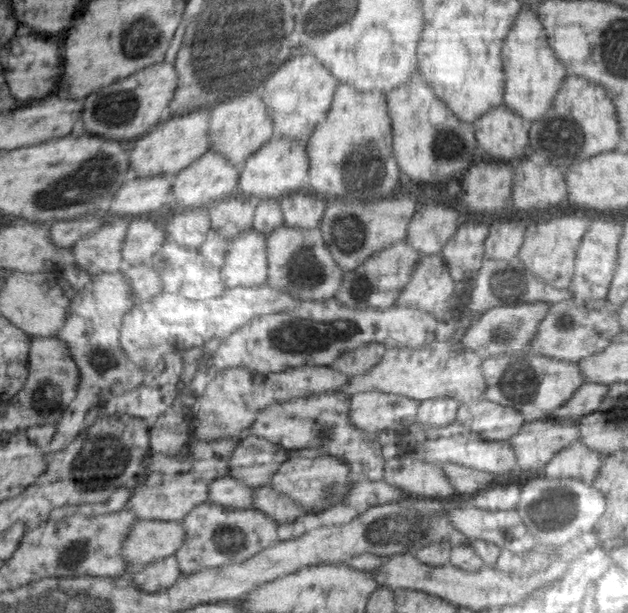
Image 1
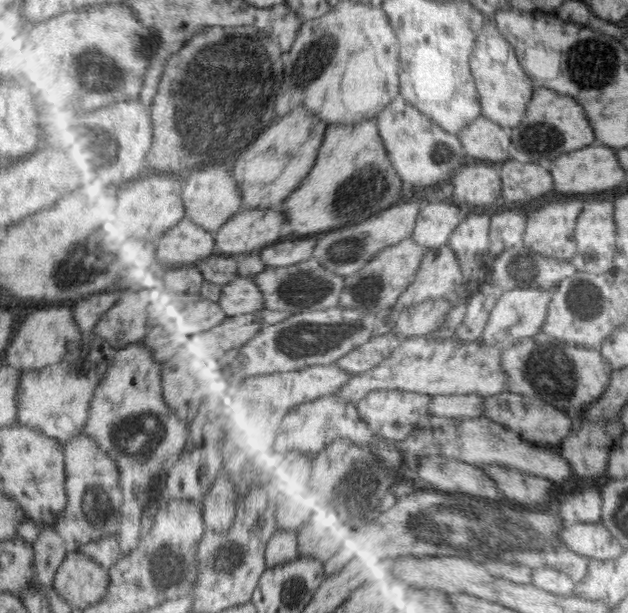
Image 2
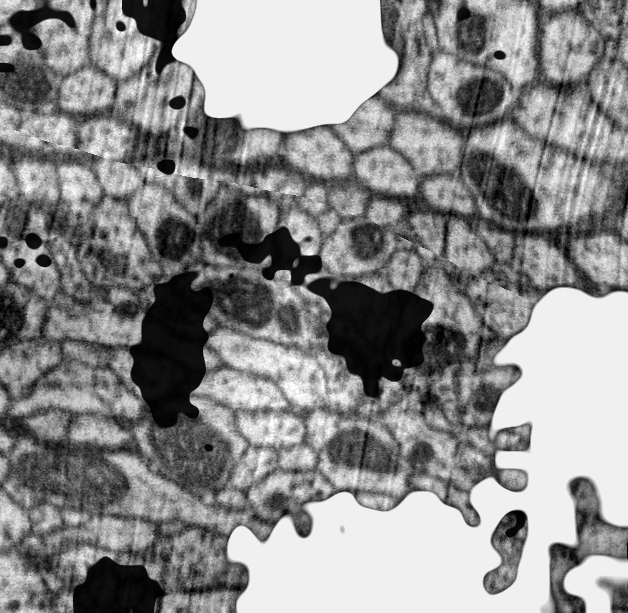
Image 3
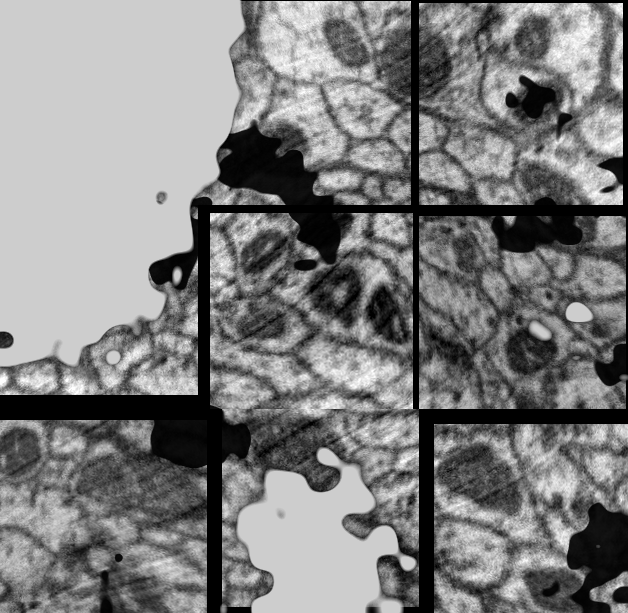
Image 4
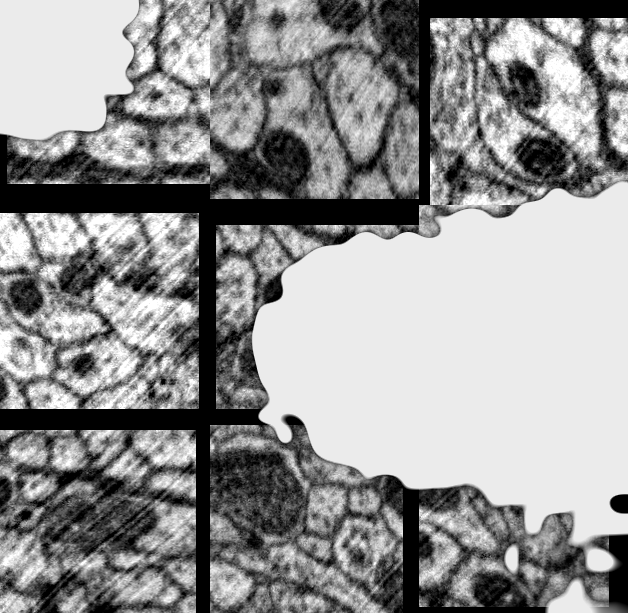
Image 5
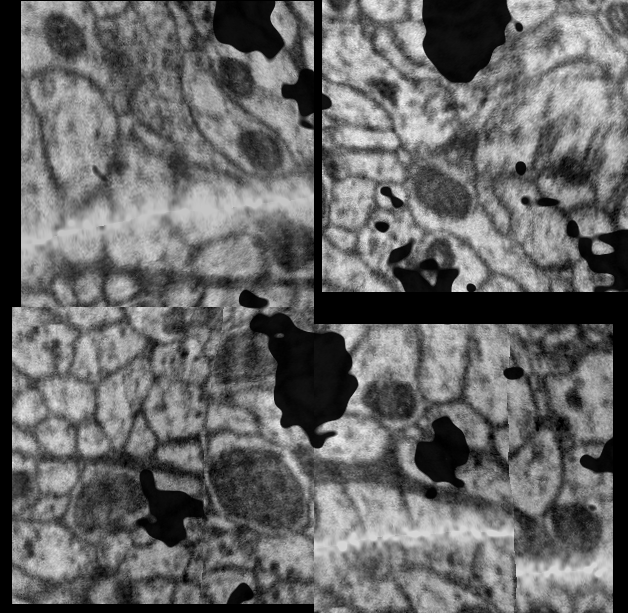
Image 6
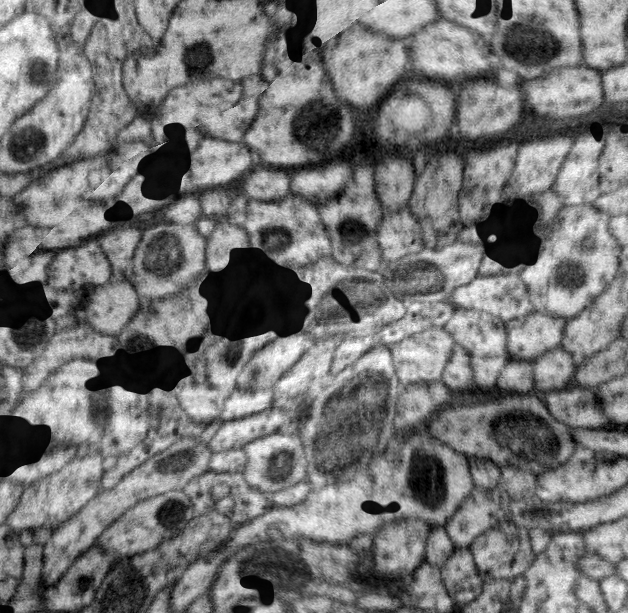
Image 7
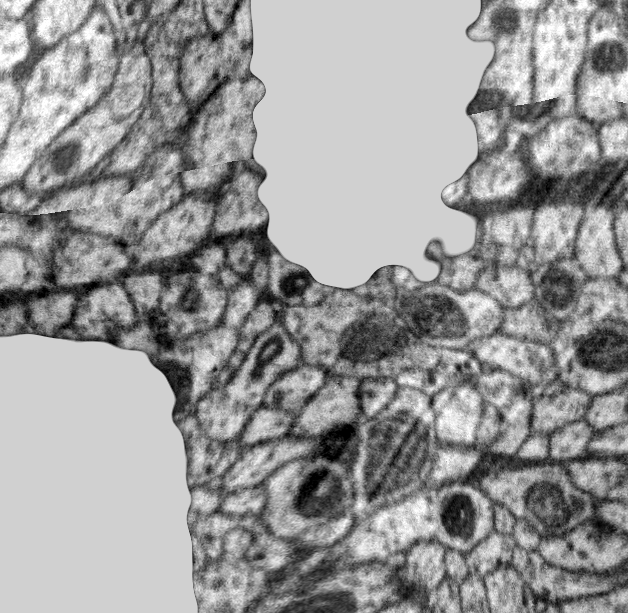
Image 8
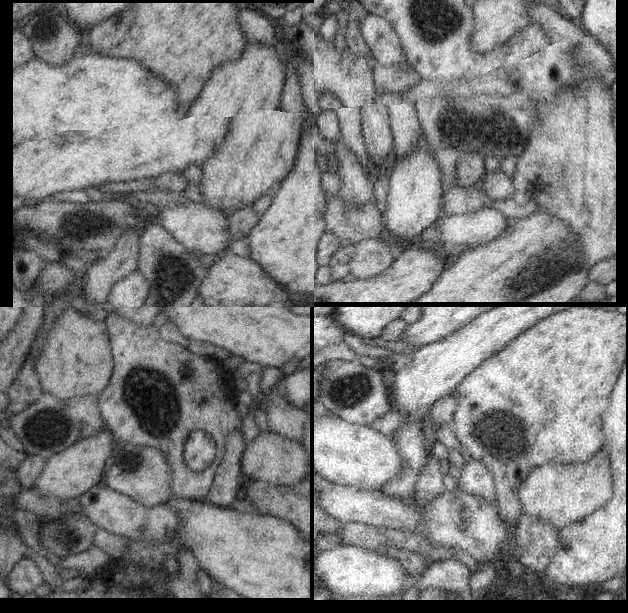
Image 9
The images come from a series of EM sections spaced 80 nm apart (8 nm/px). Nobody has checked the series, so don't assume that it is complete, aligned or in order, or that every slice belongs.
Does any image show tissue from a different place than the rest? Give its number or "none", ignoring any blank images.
9

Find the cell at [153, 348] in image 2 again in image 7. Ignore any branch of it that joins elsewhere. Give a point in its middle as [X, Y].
[112, 304]

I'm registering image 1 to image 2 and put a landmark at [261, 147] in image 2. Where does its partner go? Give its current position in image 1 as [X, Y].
[277, 82]

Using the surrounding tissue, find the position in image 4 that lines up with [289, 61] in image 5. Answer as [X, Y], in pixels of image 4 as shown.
[303, 75]

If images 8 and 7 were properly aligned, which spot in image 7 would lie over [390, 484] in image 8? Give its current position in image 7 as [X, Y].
[344, 454]

